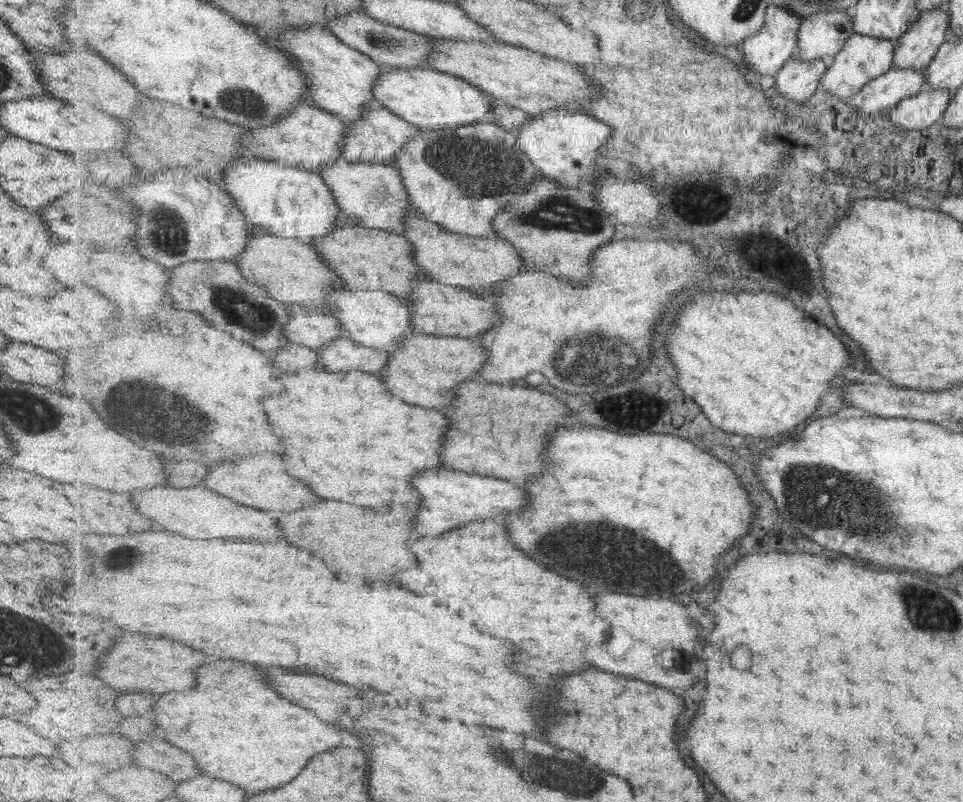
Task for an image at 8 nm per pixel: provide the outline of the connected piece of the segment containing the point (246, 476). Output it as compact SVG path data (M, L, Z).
M255 454L251 458L241 458L237 462L219 464L209 472L209 478L206 476L205 482L209 488L245 506L257 506L269 510L299 510L301 506L312 506L317 500L313 488L309 488L303 480L295 476L291 478L291 474L283 464L283 458L277 462L277 482L275 482L275 454Z

